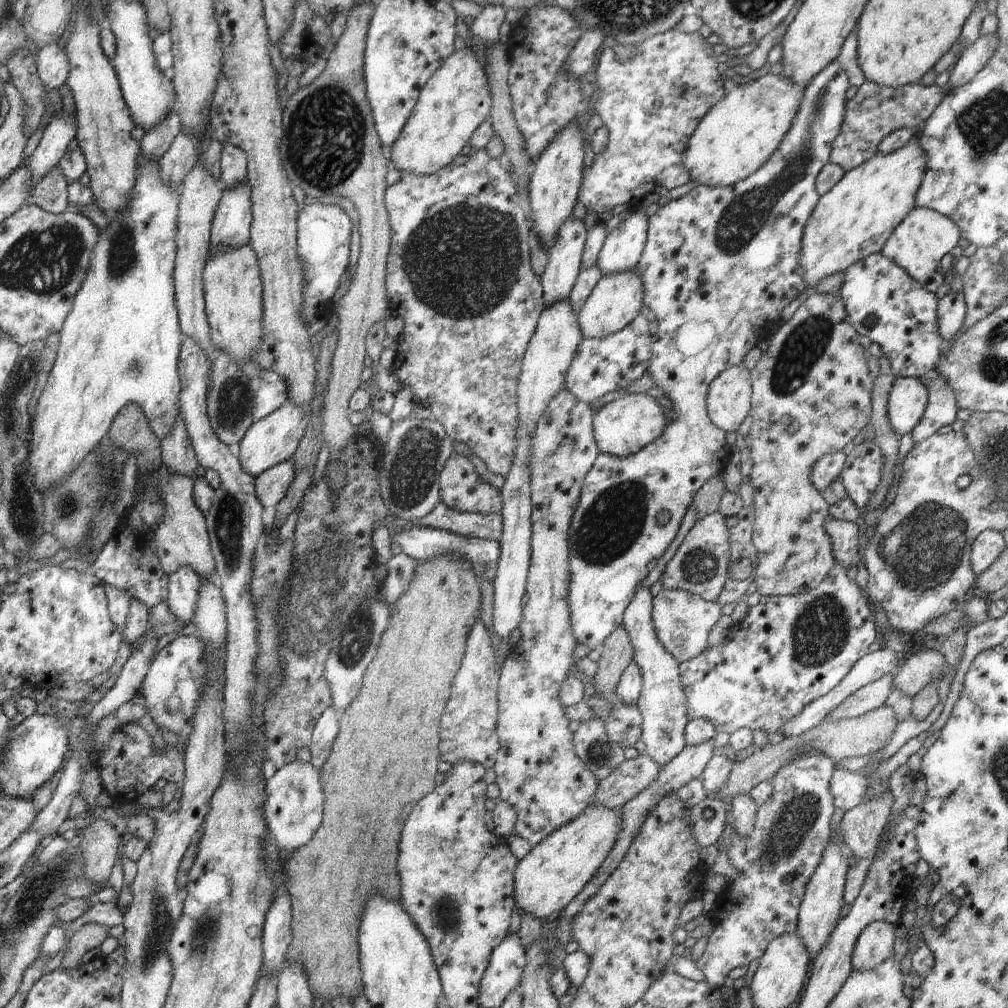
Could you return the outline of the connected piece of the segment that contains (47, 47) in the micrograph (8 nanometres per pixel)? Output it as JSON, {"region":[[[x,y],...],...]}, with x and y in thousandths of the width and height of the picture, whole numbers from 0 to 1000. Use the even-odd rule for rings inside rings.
{"region":[[[59,40],[45,44],[36,57],[39,78],[48,89],[62,86],[68,74],[69,64],[64,46],[58,42]]]}

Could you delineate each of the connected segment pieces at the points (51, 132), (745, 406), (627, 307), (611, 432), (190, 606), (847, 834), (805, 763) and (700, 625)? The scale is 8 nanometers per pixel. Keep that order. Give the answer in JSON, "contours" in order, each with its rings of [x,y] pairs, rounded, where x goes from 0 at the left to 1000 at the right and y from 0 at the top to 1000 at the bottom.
{"contours":[[[[63,109],[56,112],[50,119],[35,151],[30,154],[28,167],[36,183],[51,167],[58,165],[69,141],[76,134],[75,117]]],[[[736,361],[727,363],[712,372],[704,382],[701,393],[701,408],[708,423],[721,429],[730,429],[745,406],[744,368]]],[[[629,267],[608,273],[599,273],[587,287],[572,318],[579,336],[598,336],[621,325],[637,308],[639,287]]],[[[626,390],[594,405],[588,412],[587,420],[594,448],[610,453],[622,453],[649,438],[664,418],[655,403],[650,399],[650,395],[639,390]]],[[[188,563],[178,563],[168,570],[166,600],[173,613],[181,620],[187,620],[193,610],[197,594],[199,575]]],[[[882,782],[840,804],[835,811],[834,831],[849,852],[867,852],[884,807],[887,789]]],[[[803,744],[801,747],[790,749],[785,757],[774,761],[765,772],[766,788],[753,800],[745,827],[735,830],[729,825],[726,826],[721,848],[732,867],[730,874],[723,874],[721,882],[711,889],[709,900],[704,906],[710,921],[702,927],[699,943],[690,952],[691,959],[696,962],[700,974],[706,980],[718,977],[719,969],[728,960],[742,958],[746,952],[754,950],[768,932],[791,923],[793,901],[800,878],[813,857],[825,827],[823,813],[828,800],[822,776],[827,765],[826,754],[813,745]]],[[[658,583],[648,593],[647,621],[659,645],[675,659],[690,653],[702,643],[701,635],[705,629],[704,625],[714,615],[715,607],[716,601],[711,595],[701,596],[695,591],[685,589],[677,584],[664,586]]]]}

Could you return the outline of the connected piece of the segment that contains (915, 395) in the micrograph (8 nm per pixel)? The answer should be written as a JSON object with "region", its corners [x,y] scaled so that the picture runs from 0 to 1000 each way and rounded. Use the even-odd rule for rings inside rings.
{"region":[[[889,374],[880,408],[882,418],[893,434],[905,427],[915,415],[920,402],[920,383],[911,374]]]}

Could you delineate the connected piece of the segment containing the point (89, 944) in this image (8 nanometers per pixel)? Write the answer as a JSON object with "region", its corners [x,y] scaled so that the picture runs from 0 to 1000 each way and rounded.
{"region":[[[87,916],[81,918],[71,929],[66,937],[65,945],[63,945],[63,954],[60,961],[70,961],[71,959],[81,960],[80,950],[89,944],[91,940],[97,940],[102,933],[107,930],[109,918],[99,916]]]}

